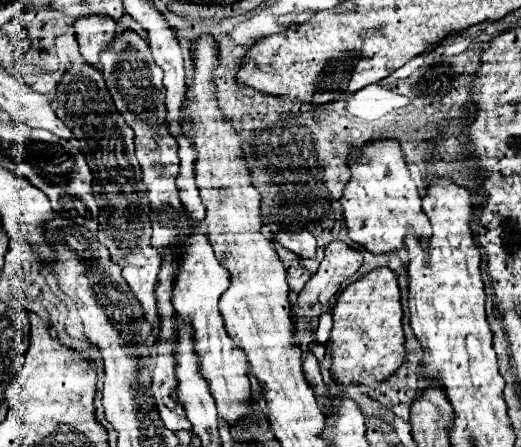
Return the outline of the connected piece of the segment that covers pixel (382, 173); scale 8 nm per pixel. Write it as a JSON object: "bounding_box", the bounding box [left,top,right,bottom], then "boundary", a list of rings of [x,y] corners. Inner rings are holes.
{"bounding_box":[342,138,432,252],"boundary":[[[376,138],[348,152],[350,180],[344,186],[342,206],[348,234],[370,252],[392,252],[402,248],[408,228],[422,240],[432,236],[428,216],[422,212],[418,188],[408,172],[408,162],[398,138]]]}

